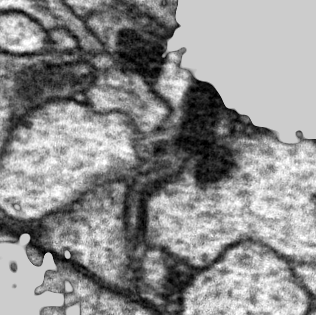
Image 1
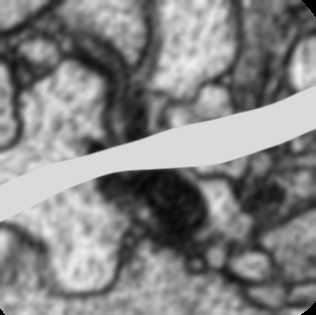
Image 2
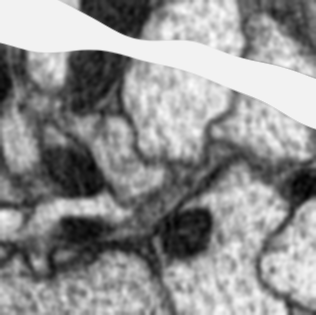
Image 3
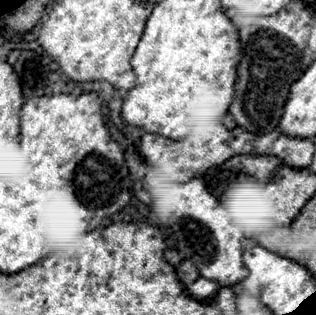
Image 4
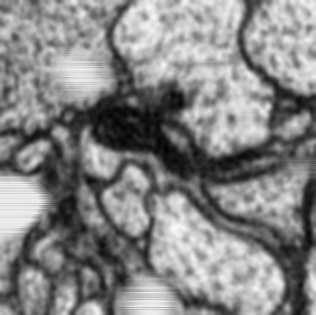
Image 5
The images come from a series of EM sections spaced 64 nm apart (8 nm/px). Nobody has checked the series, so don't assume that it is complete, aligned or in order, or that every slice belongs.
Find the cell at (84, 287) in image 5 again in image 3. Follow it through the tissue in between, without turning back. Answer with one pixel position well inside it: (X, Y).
(40, 101)

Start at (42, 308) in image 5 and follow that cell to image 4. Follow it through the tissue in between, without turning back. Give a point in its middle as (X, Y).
(281, 200)

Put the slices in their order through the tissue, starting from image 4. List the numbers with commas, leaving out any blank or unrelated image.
4, 3, 1, 2, 5

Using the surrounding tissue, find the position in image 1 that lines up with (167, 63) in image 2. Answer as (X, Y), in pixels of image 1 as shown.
(101, 155)

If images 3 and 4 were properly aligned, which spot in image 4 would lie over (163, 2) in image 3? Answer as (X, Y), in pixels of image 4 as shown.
(237, 27)

